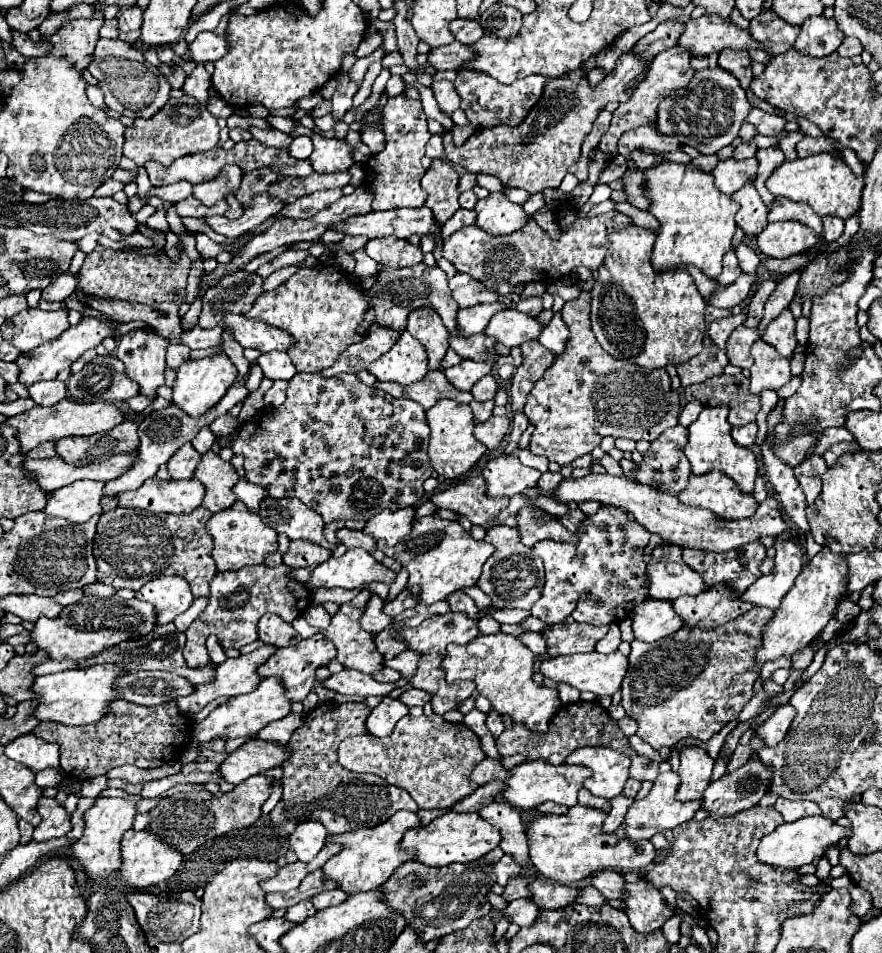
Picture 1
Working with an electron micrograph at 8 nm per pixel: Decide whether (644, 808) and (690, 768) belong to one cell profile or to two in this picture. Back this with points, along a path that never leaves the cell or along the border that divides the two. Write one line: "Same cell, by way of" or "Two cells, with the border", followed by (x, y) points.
Two cells, with the border (677, 773), (681, 778), (681, 784), (679, 790), (677, 791), (676, 798), (679, 801), (684, 802), (702, 800)

